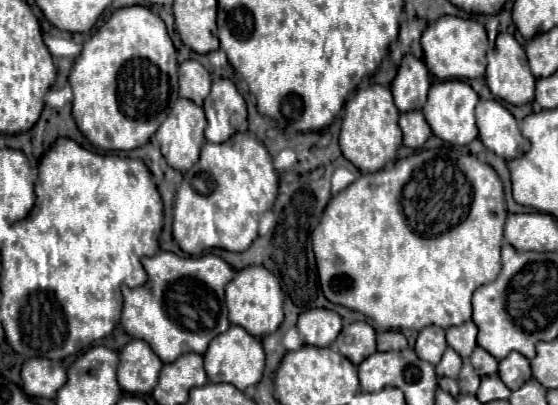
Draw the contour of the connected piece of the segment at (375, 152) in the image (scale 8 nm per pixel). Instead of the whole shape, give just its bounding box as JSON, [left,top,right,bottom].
[340,84,402,172]

